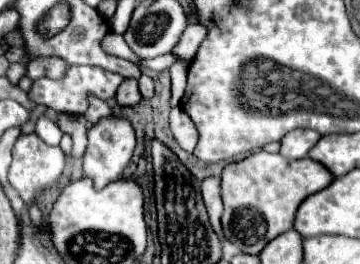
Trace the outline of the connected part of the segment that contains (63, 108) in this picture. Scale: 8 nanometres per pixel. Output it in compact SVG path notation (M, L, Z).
M71 66L65 74L63 80L51 80L51 78L37 78L31 86L31 90L27 92L29 98L35 104L43 104L43 106L51 106L61 114L85 114L85 110L89 108L89 96L97 96L101 100L109 100L115 96L119 84L123 82L123 76L109 72L105 68L99 66Z

